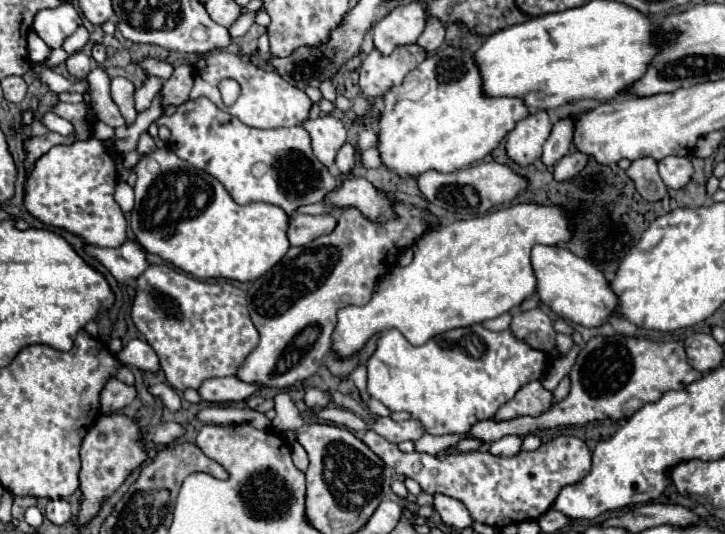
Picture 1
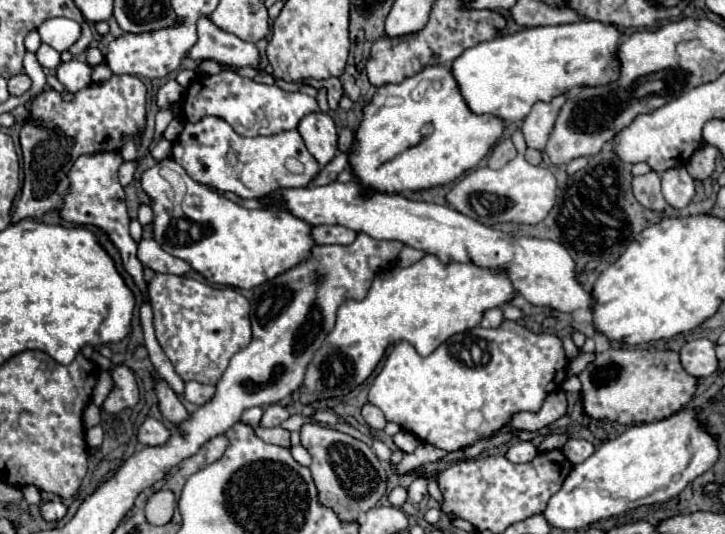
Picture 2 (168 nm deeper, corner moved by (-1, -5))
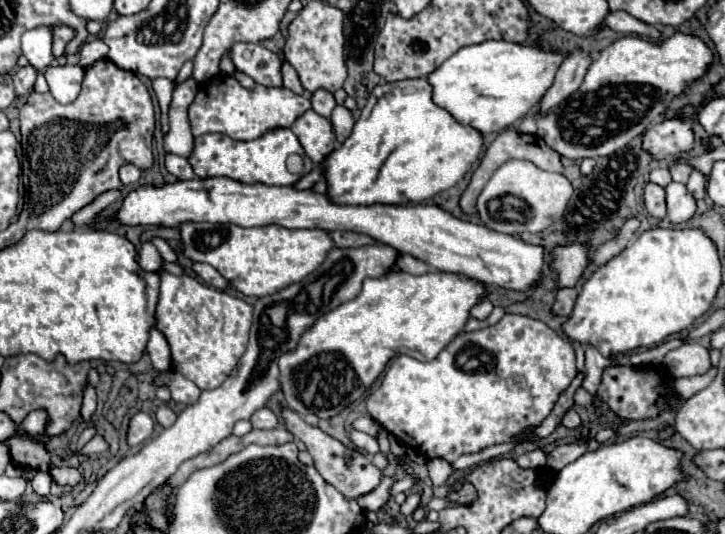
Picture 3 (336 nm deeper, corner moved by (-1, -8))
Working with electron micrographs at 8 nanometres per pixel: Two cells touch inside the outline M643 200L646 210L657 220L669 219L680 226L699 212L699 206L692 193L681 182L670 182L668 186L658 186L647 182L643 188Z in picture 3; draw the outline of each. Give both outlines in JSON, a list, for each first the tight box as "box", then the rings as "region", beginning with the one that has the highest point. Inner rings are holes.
[{"box":[643,182,667,220],"region":[[[647,182],[643,188],[643,200],[646,210],[657,220],[667,217],[667,205],[665,201],[665,187],[658,186],[654,182]]]},{"box":[665,182,699,226],"region":[[[670,182],[665,186],[665,201],[667,205],[667,219],[669,222],[680,226],[699,212],[696,206],[699,206],[692,193],[685,184],[681,182]]]}]

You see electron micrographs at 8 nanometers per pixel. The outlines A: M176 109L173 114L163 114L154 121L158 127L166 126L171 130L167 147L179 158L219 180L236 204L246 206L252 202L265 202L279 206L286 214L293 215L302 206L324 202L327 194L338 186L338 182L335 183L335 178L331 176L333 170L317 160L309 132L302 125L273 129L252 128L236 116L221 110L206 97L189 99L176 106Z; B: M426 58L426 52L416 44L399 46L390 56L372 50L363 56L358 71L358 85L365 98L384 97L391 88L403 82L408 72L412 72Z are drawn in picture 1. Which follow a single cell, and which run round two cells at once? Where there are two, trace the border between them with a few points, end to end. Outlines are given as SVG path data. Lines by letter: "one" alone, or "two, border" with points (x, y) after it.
A: one
B: one

